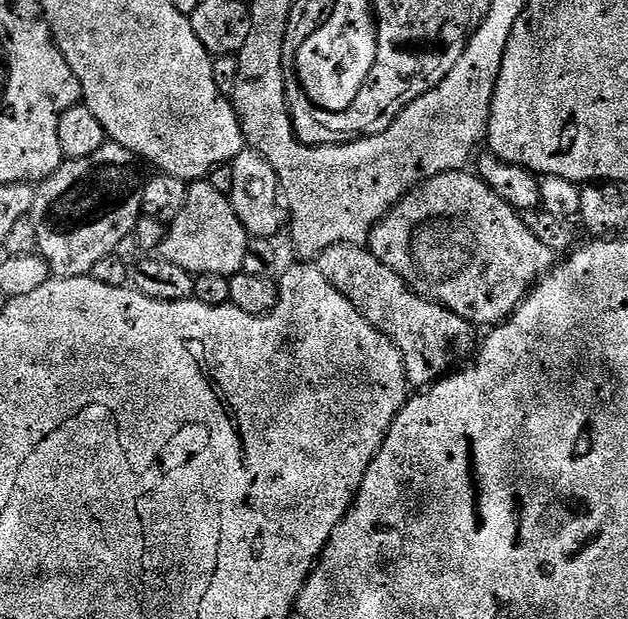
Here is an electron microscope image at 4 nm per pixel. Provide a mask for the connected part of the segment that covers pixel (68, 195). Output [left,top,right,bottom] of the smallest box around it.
[31,141,143,279]

